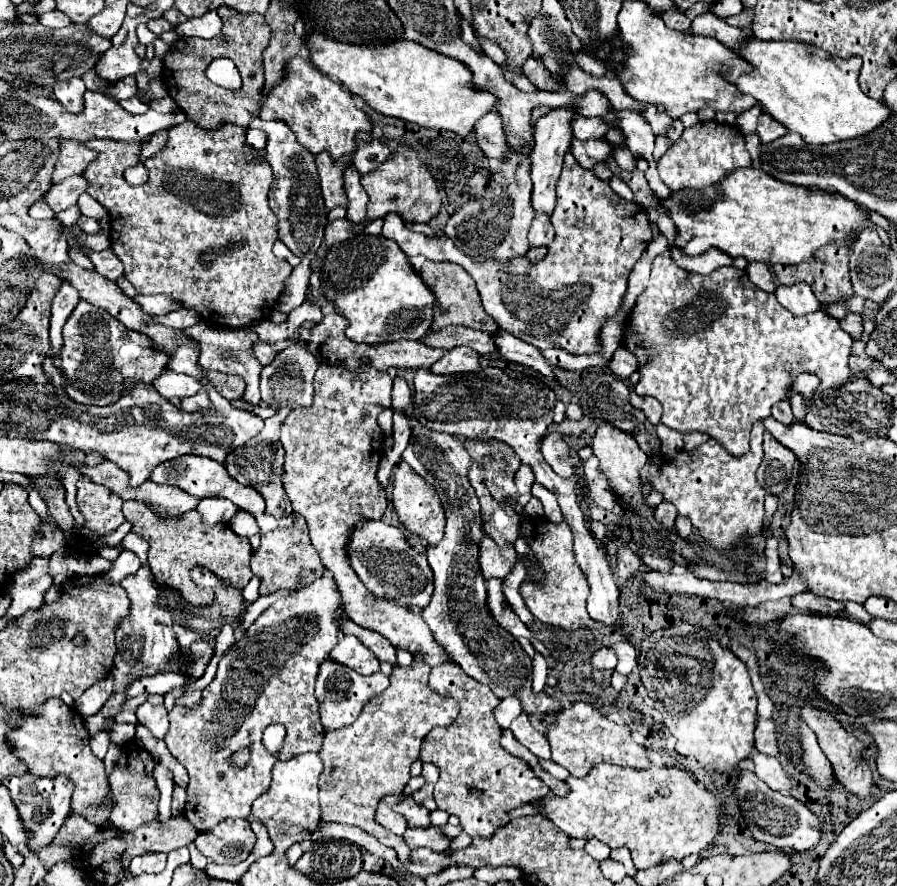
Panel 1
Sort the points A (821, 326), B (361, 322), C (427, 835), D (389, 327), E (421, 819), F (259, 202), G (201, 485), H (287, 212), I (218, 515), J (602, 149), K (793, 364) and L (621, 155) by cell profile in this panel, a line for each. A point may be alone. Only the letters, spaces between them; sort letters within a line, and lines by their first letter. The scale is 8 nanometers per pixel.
A K
B D
C
E
F
G
H
I
J
L

